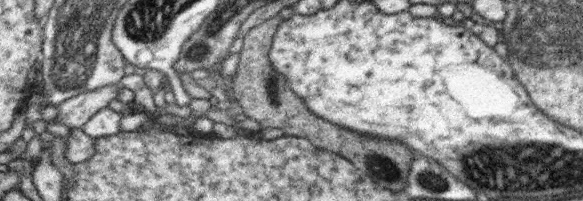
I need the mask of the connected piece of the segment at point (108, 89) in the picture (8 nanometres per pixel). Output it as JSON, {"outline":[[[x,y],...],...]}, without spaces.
{"outline":[[[113,84],[69,98],[57,106],[57,121],[67,125],[69,129],[81,128],[93,114],[107,108],[113,99],[117,99],[120,87],[120,84]]]}

